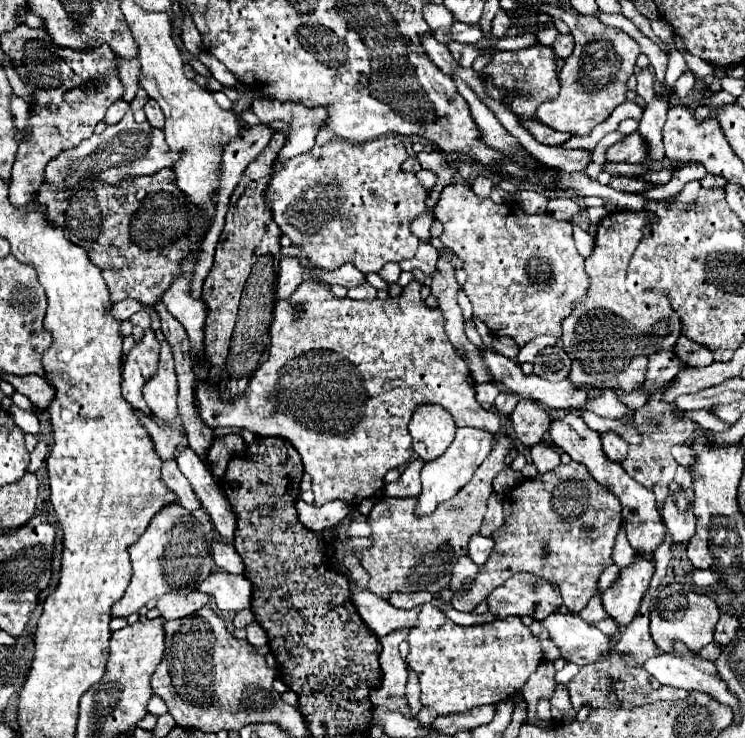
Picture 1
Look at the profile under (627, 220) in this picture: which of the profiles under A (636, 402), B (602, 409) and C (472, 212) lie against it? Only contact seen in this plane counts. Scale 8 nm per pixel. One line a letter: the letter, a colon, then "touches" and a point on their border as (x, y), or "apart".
A: touches (626, 390)
B: touches (603, 388)
C: touches (579, 299)

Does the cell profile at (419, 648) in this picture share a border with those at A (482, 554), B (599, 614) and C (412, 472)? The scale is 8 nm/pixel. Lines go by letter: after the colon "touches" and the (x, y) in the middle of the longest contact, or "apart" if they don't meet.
A: apart
B: apart
C: apart

